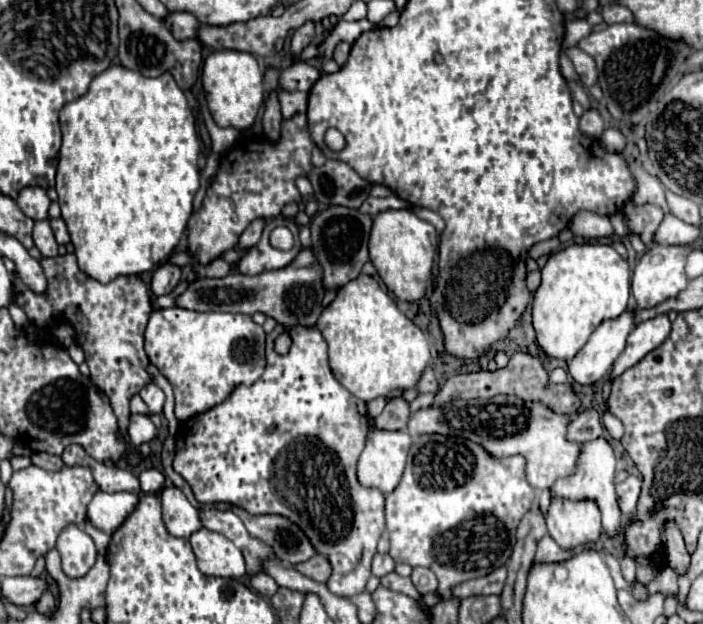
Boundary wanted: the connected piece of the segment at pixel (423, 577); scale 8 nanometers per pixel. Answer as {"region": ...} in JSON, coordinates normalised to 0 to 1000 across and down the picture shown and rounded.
{"region":[[[587,910],[585,929],[599,952],[622,946],[622,923],[610,910]]]}

